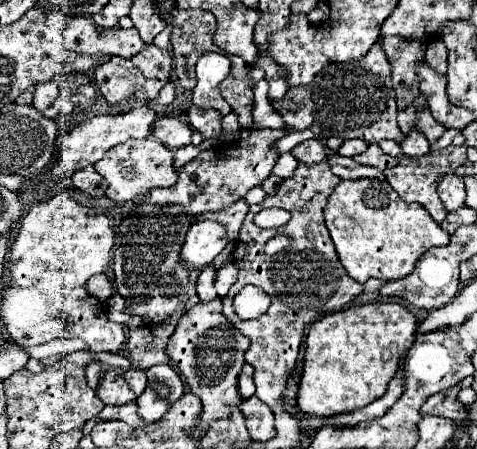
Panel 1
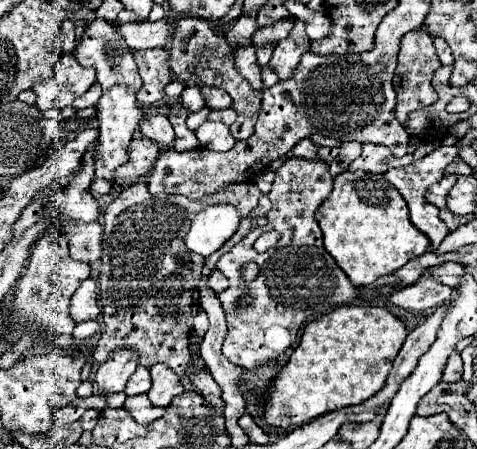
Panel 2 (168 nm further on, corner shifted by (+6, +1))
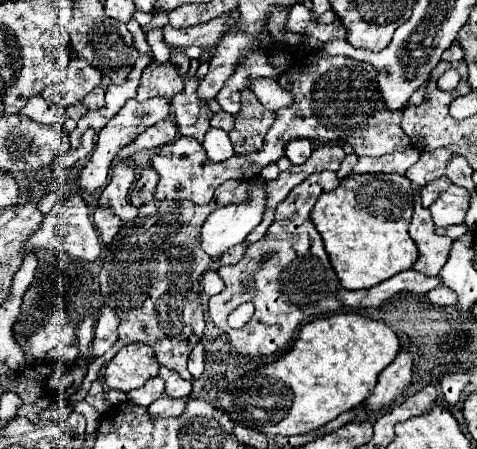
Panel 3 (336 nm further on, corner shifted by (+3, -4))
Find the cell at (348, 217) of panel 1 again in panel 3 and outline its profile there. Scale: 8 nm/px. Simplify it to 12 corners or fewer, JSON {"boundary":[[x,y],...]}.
{"boundary":[[348,175],[310,219],[344,289],[418,259],[414,187]]}

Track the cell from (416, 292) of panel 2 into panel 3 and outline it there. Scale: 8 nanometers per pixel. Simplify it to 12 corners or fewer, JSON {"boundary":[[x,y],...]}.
{"boundary":[[448,287],[428,293],[434,305],[456,305],[458,297]]}

